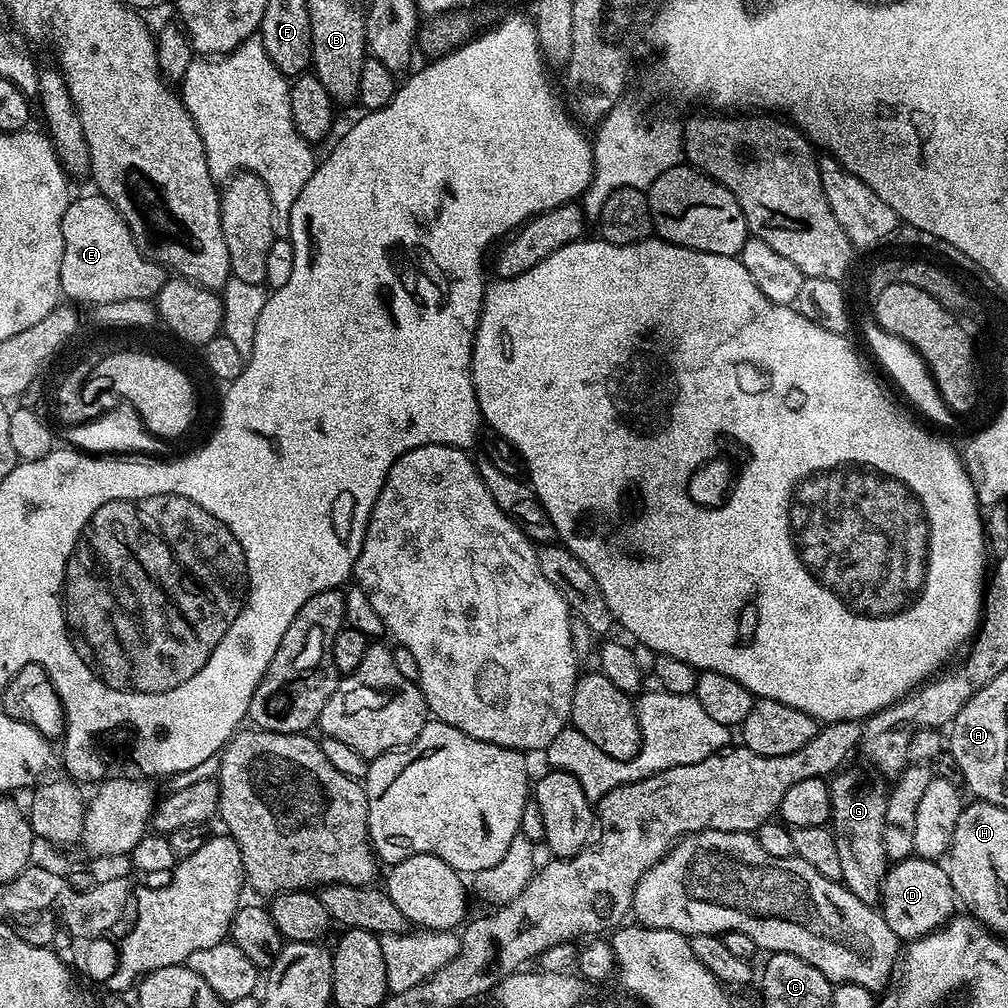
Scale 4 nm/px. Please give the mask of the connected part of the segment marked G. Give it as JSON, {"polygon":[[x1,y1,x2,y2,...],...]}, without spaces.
{"polygon":[[867,767,847,768,837,771,828,786,832,807,830,828,836,833,844,887,854,894,854,898,876,906,880,904,884,879,890,867,883,845,883,824,890,788,887,783,883,784,885,781,875,771]]}

